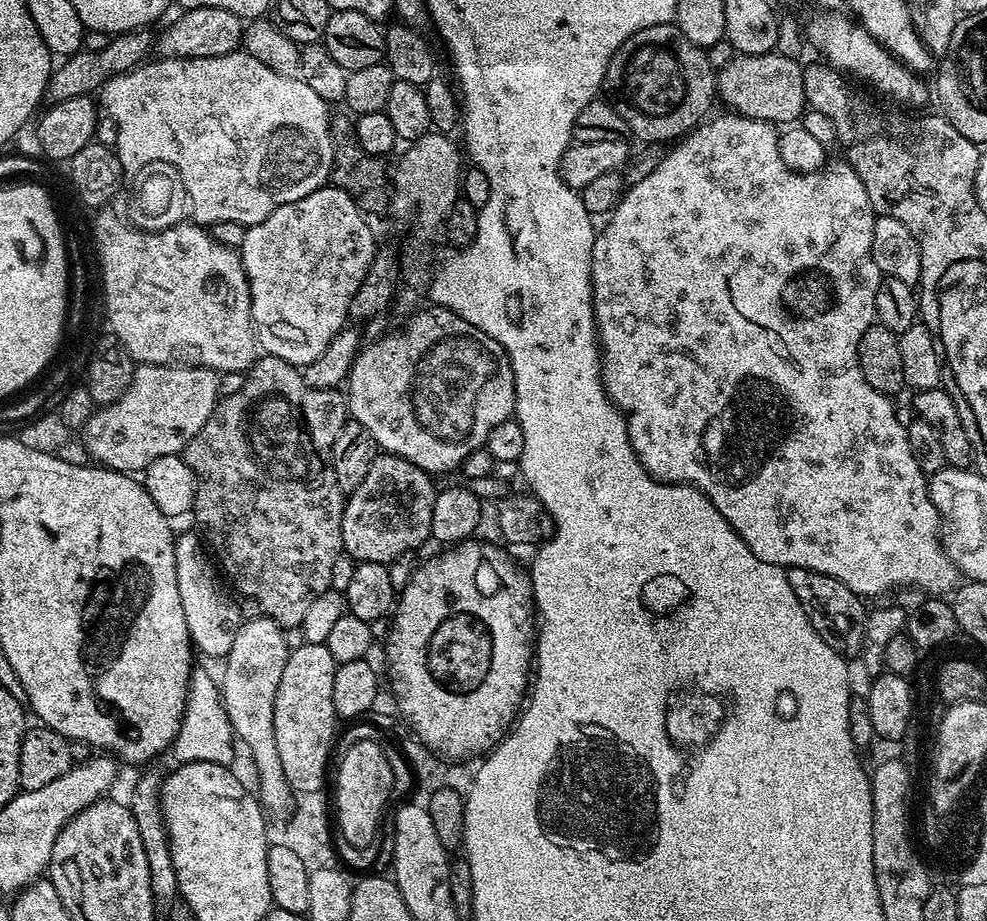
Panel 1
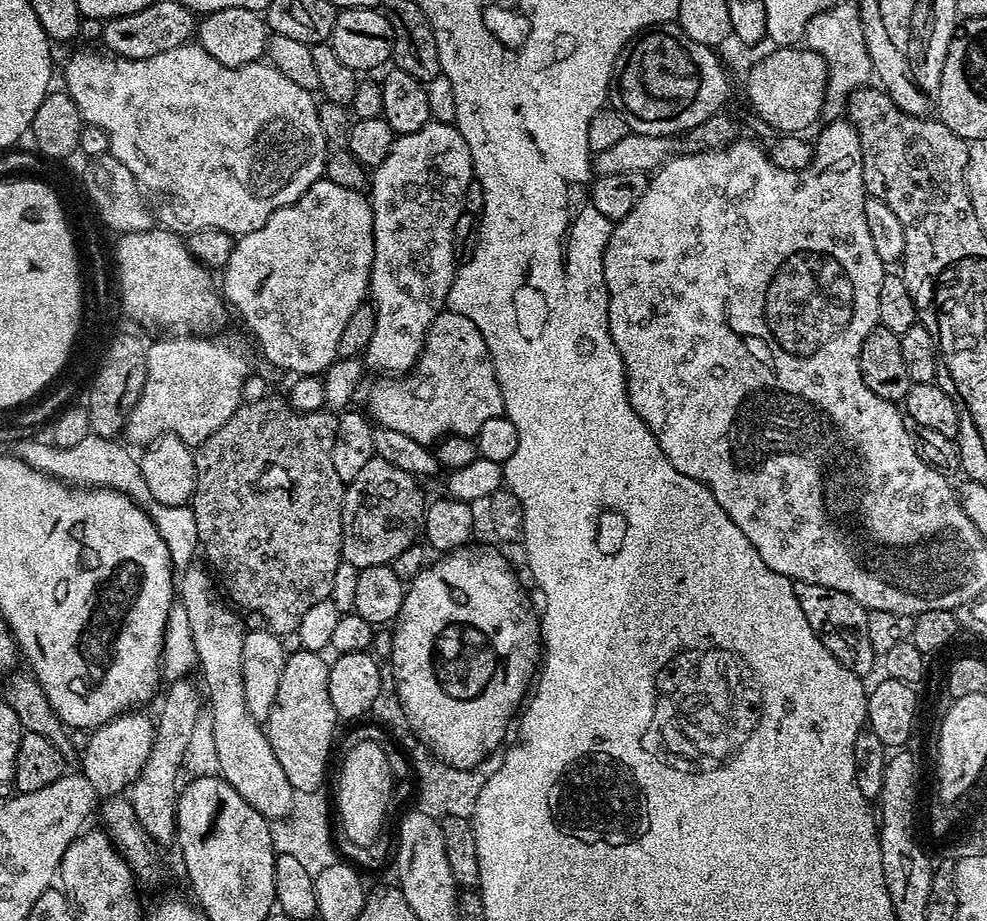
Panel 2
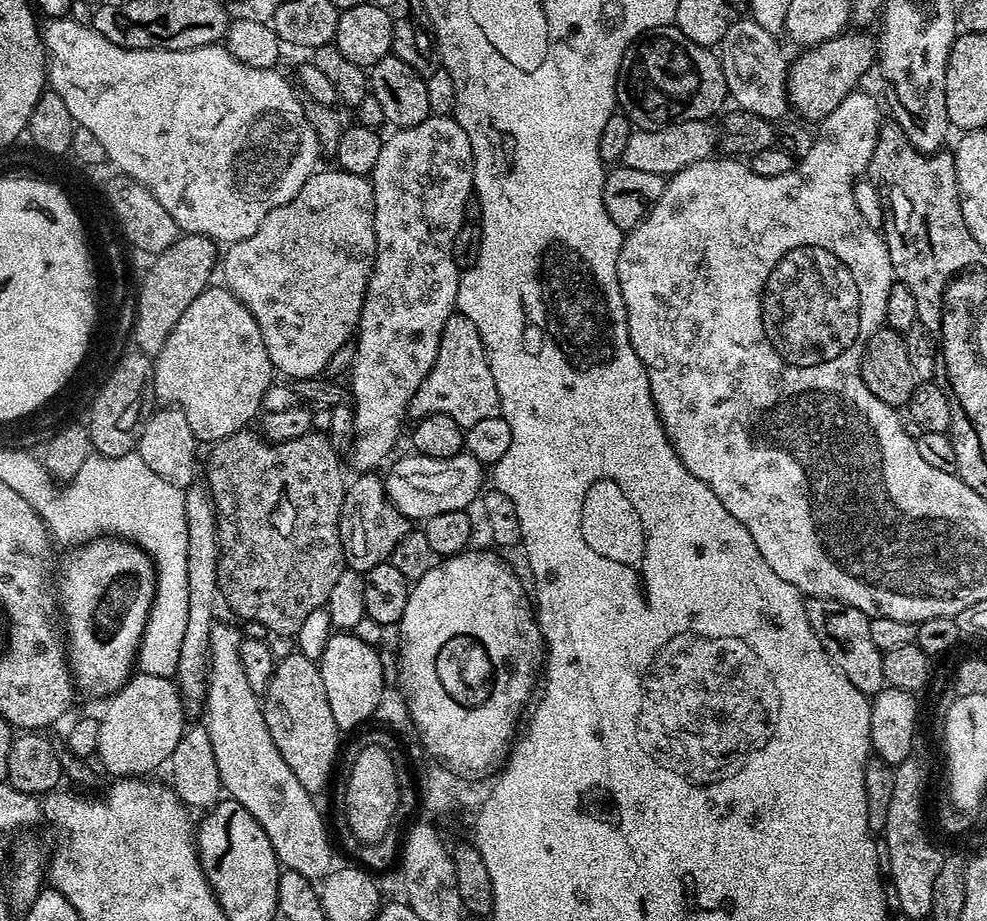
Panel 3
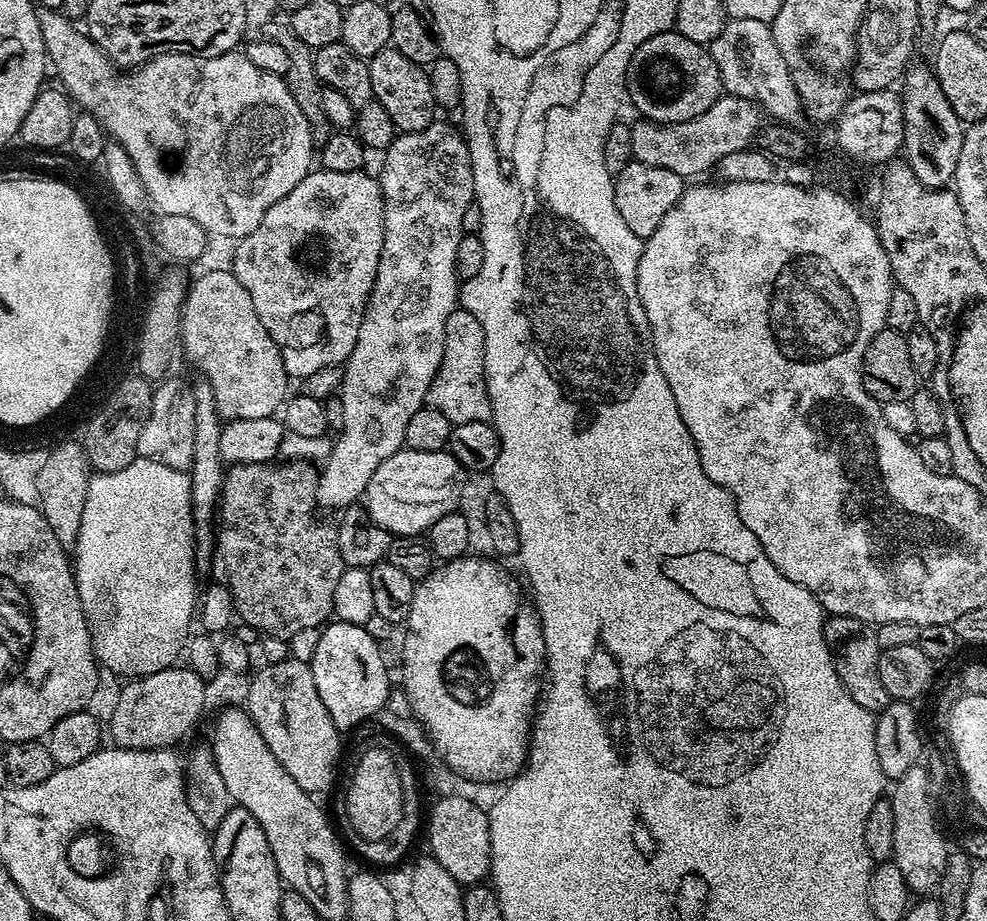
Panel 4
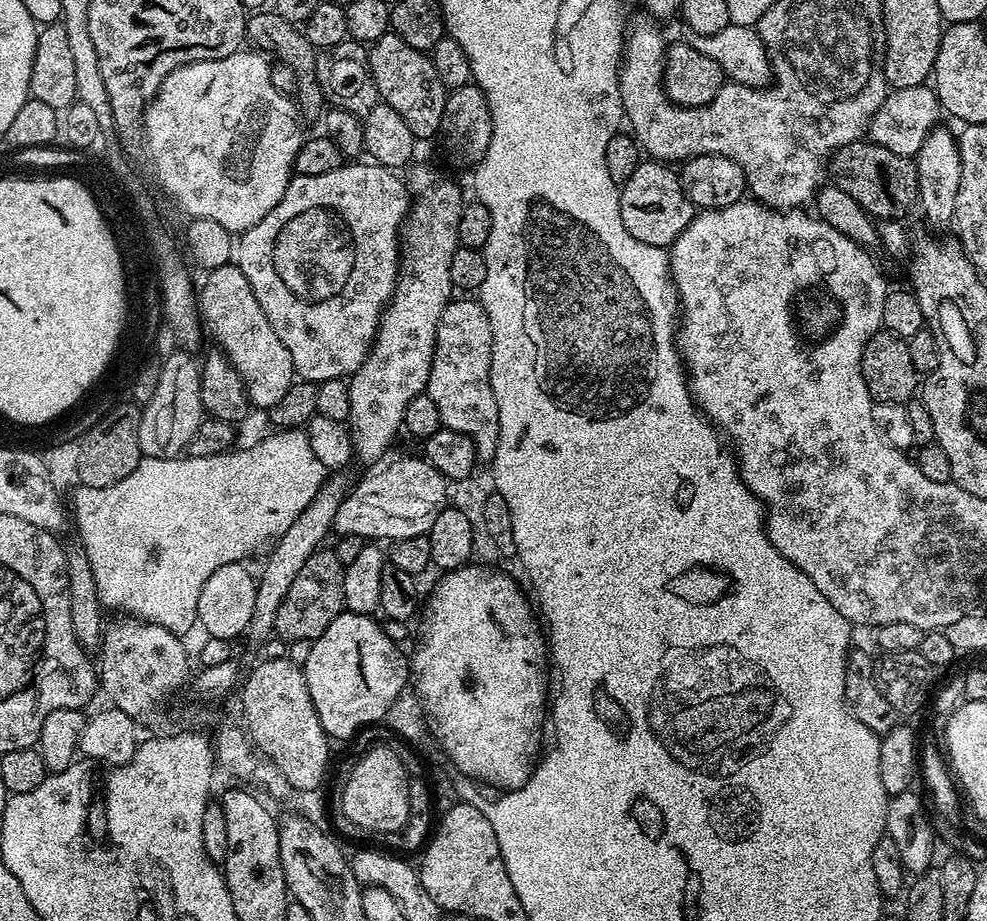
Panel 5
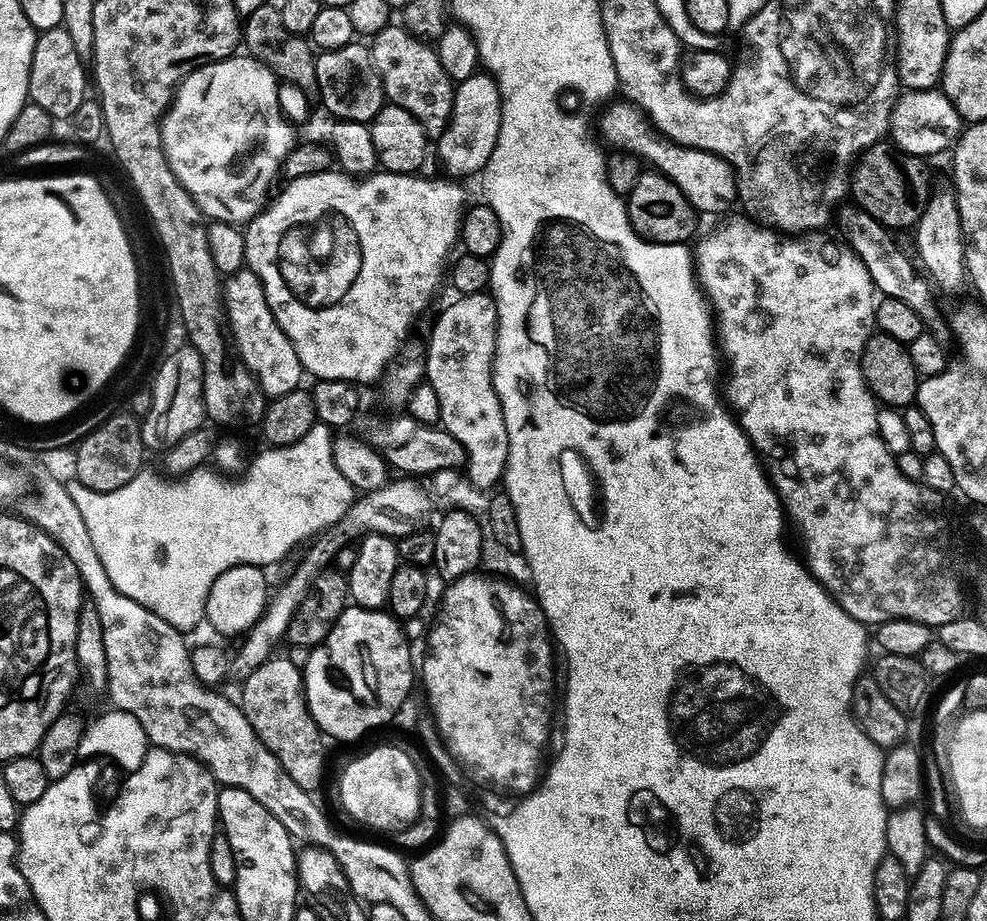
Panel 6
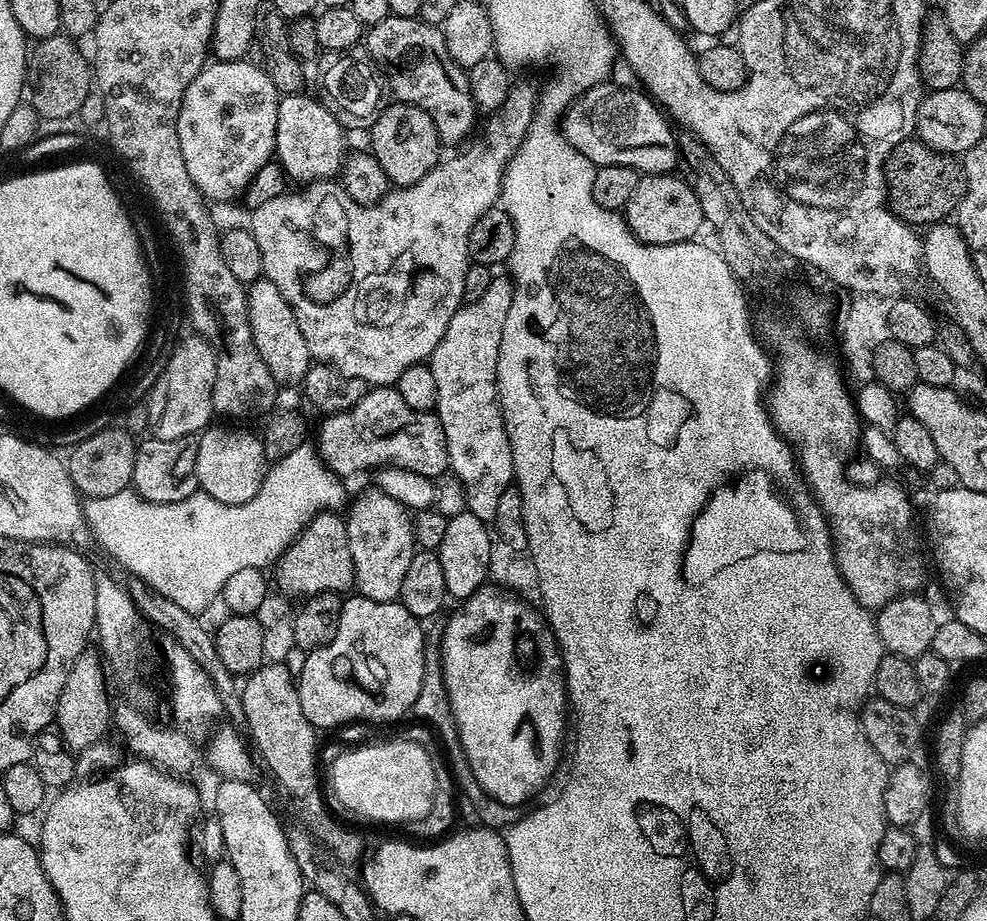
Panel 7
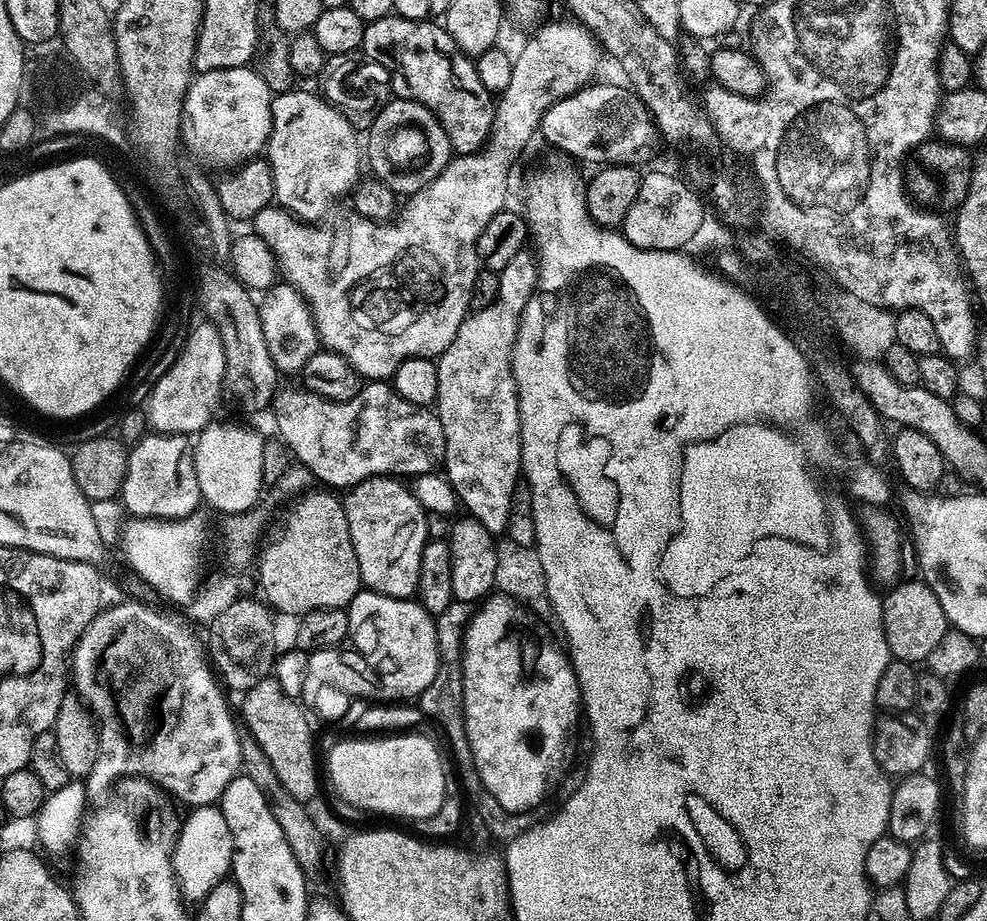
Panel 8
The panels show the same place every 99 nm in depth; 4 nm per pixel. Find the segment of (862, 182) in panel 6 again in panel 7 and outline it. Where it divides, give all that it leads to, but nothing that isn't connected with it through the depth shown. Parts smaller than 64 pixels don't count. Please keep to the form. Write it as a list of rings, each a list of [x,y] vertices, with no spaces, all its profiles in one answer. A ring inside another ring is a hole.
[[[906,138],[896,147],[894,158],[889,159],[885,167],[884,179],[888,181],[888,209],[899,220],[905,220],[913,226],[931,226],[947,221],[964,196],[964,170],[961,161],[955,155],[935,152],[918,138]]]

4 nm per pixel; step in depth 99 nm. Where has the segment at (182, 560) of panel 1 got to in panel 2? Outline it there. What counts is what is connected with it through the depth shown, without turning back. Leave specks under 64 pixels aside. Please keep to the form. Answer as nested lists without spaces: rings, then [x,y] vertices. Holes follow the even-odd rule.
[[[189,565],[181,573],[178,596],[189,619],[191,637],[199,672],[202,672],[209,696],[212,718],[212,742],[221,777],[238,790],[238,794],[263,814],[265,819],[285,819],[292,810],[293,790],[274,757],[268,735],[246,708],[242,681],[242,647],[245,642],[243,617],[219,598],[215,581],[200,566]]]

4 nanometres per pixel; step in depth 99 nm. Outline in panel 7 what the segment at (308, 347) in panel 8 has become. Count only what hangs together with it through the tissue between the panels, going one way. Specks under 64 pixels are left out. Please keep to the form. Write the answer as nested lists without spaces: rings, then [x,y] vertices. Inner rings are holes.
[[[266,278],[247,285],[246,291],[250,330],[254,334],[254,346],[258,346],[258,354],[262,354],[262,362],[266,362],[277,385],[303,385],[306,370],[314,361],[306,346],[306,338],[302,338],[302,330],[298,330],[298,318],[294,318],[290,302],[286,302],[286,298],[282,298],[282,290],[278,290],[278,286]]]

